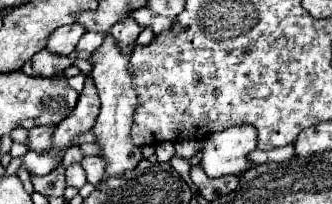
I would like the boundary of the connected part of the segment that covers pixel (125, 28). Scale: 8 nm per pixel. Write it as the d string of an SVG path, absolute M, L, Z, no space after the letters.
M124 20L122 24L114 24L114 28L110 30L110 34L118 40L118 46L122 52L132 52L134 50L134 42L138 38L138 34L142 32L142 28L132 20Z

